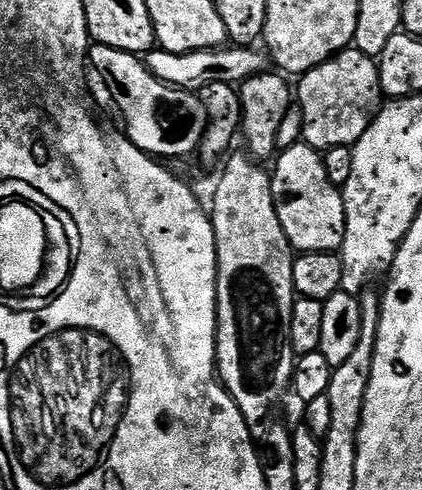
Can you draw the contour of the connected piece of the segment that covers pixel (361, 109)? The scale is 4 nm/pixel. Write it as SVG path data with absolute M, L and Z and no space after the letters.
M355 47L342 49L298 81L301 82L295 85L295 101L303 115L303 141L318 151L356 145L383 104L378 62Z

